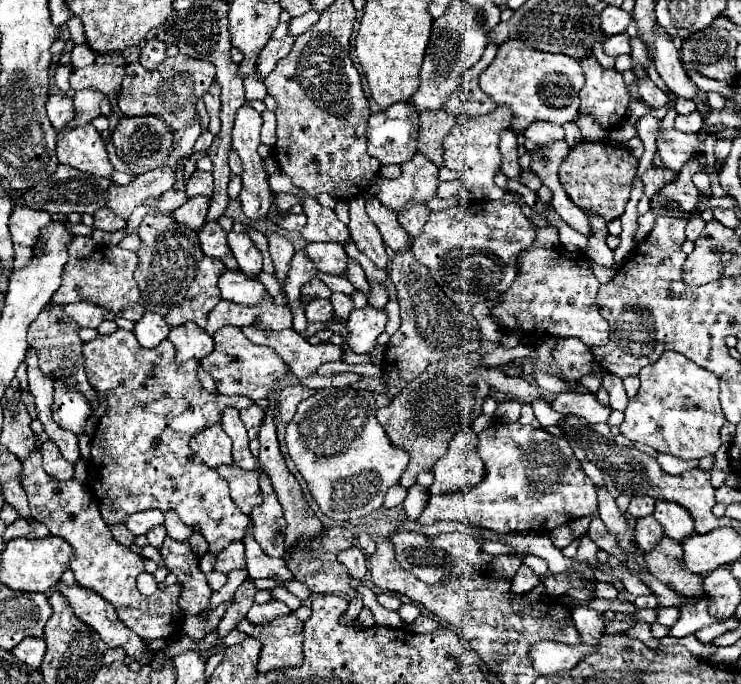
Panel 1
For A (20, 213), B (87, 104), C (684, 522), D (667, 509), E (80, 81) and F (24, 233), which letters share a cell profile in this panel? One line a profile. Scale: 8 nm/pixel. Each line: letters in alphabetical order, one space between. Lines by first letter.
A F
B
C D
E

